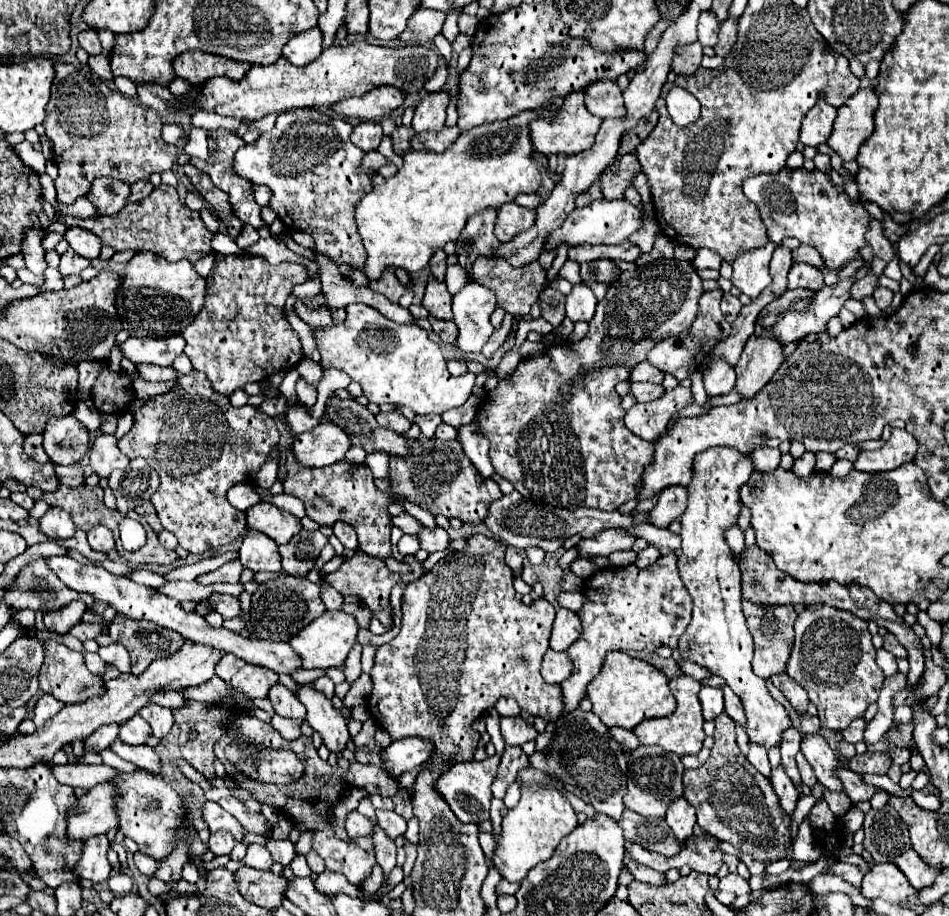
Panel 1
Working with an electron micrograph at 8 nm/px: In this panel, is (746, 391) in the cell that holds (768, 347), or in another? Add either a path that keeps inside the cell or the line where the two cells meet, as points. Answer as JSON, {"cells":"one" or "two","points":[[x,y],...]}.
{"cells":"one","points":[[759,367]]}

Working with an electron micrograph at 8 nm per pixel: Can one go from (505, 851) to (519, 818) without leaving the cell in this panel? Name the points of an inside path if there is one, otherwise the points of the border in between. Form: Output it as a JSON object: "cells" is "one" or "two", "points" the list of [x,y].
{"cells":"one","points":[[515,835]]}

